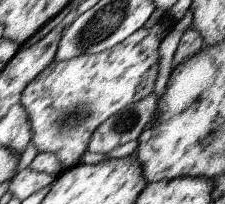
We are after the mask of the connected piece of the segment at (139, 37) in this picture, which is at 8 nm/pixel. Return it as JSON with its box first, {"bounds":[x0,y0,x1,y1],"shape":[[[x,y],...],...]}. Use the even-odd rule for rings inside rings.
{"bounds":[21,18,174,171],"shape":[[[164,18],[151,29],[143,27],[112,48],[95,55],[82,55],[69,61],[52,61],[28,86],[21,96],[21,103],[31,120],[32,142],[39,152],[53,152],[60,159],[63,171],[81,162],[80,158],[89,145],[90,137],[96,127],[127,107],[130,103],[142,100],[155,90],[159,69],[159,44],[172,28],[174,20]]]}

